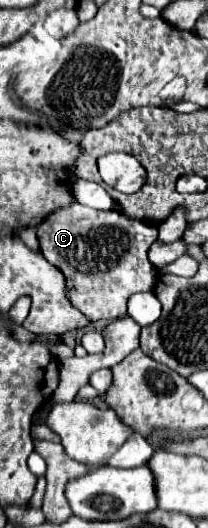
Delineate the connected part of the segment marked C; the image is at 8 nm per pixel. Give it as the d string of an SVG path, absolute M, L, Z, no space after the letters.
M72 203L42 219L36 233L42 255L62 271L68 283L70 303L92 323L124 317L130 295L154 289L156 271L148 261L148 247L158 237L154 223L128 219L114 209L98 211Z

